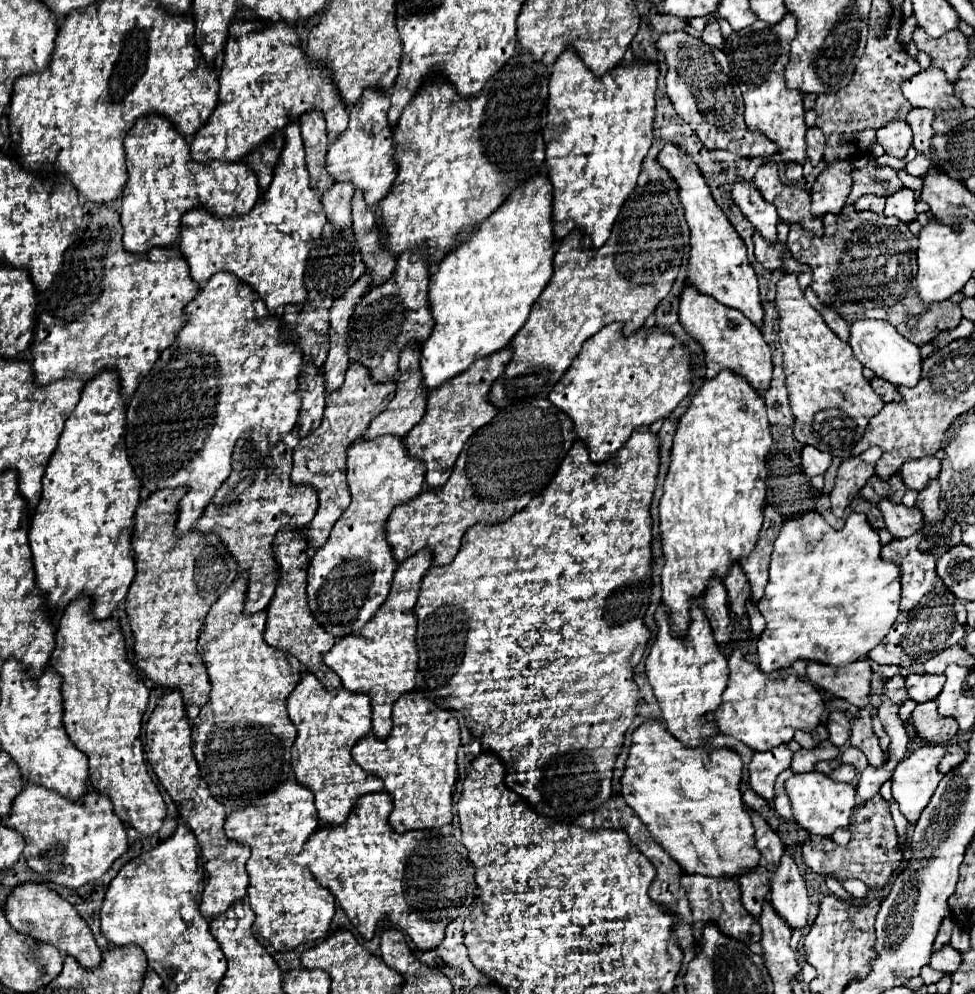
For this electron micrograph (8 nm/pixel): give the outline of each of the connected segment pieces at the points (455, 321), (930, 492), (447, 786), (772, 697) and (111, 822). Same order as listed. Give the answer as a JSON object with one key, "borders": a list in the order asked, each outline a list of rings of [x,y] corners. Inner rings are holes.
{"borders":[[[[539,173],[527,179],[505,199],[505,203],[491,217],[483,219],[475,227],[473,235],[469,235],[467,241],[453,247],[443,263],[433,269],[429,277],[429,301],[435,327],[421,349],[421,371],[427,389],[437,389],[447,379],[463,373],[473,361],[507,347],[513,335],[527,321],[531,305],[537,301],[553,275],[555,233],[551,219],[551,201],[553,185],[547,175]]],[[[931,481],[931,483],[927,485],[927,489],[921,491],[919,497],[917,497],[917,503],[915,503],[915,505],[923,511],[923,515],[925,515],[927,521],[939,521],[939,517],[941,517],[939,493],[941,493],[939,483],[937,483],[937,481]]],[[[409,691],[393,703],[393,729],[385,739],[379,739],[373,733],[361,737],[353,747],[353,759],[369,773],[377,775],[385,783],[385,791],[393,797],[393,811],[389,823],[397,833],[407,833],[413,829],[435,829],[451,823],[453,817],[453,789],[457,781],[457,749],[459,749],[459,723],[455,715],[437,705],[435,701]]],[[[733,647],[729,655],[729,671],[723,703],[719,705],[719,711],[711,713],[711,719],[721,733],[739,739],[753,751],[769,751],[771,747],[787,745],[797,729],[813,731],[821,723],[825,703],[809,681],[801,681],[789,671],[767,675],[759,665],[745,661],[737,647]]],[[[25,785],[13,799],[11,815],[7,815],[5,825],[25,837],[23,853],[27,865],[43,875],[43,879],[45,873],[51,873],[47,881],[65,887],[81,887],[101,877],[113,861],[127,851],[125,825],[113,813],[109,797],[97,789],[89,789],[85,799],[71,801],[43,785]]]]}

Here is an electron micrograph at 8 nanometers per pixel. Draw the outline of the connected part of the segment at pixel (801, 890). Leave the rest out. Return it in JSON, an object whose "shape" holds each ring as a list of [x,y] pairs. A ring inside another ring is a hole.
{"shape":[[[785,849],[783,863],[779,871],[775,871],[771,881],[771,907],[775,913],[791,927],[801,929],[807,925],[809,915],[809,895],[805,889],[805,881],[791,857],[791,851]]]}

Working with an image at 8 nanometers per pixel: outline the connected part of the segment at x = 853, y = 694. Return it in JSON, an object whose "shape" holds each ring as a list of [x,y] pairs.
{"shape":[[[855,661],[849,663],[847,667],[827,667],[821,663],[807,663],[807,677],[813,685],[861,709],[869,705],[871,673],[873,671],[867,661]]]}

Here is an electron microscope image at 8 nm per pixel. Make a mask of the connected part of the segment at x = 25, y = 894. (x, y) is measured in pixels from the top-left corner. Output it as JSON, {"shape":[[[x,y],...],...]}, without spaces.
{"shape":[[[25,881],[15,885],[5,901],[5,917],[17,931],[31,935],[43,943],[55,945],[63,955],[73,955],[85,969],[97,969],[101,963],[101,949],[95,943],[95,937],[83,917],[75,911],[75,907],[65,901],[59,893],[49,889],[45,883]]]}

